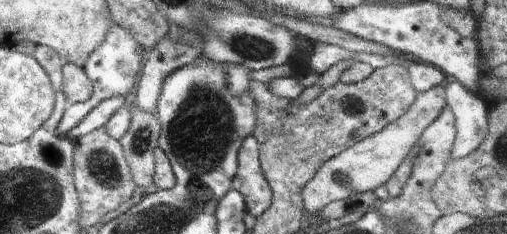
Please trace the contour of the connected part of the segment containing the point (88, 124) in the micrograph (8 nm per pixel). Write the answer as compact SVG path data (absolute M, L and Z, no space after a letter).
M124 97L109 98L101 101L97 107L94 107L82 120L78 123L67 136L78 143L87 134L95 133L99 128L103 128L107 120L119 109L122 105L128 104Z

